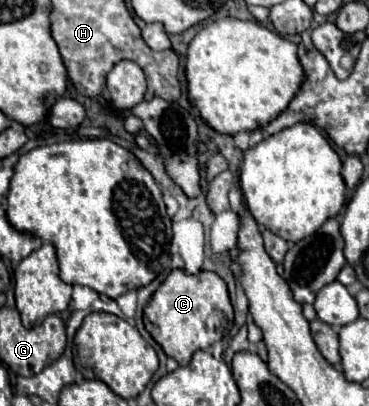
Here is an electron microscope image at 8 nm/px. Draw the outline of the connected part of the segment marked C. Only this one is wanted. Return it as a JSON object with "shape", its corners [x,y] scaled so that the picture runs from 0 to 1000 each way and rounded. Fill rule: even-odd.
{"shape":[[[477,663],[412,727],[390,761],[390,800],[455,879],[472,879],[488,899],[509,899],[537,860],[564,860],[623,820],[634,800],[634,761],[618,732],[618,707],[575,667],[509,677],[493,663]]]}

